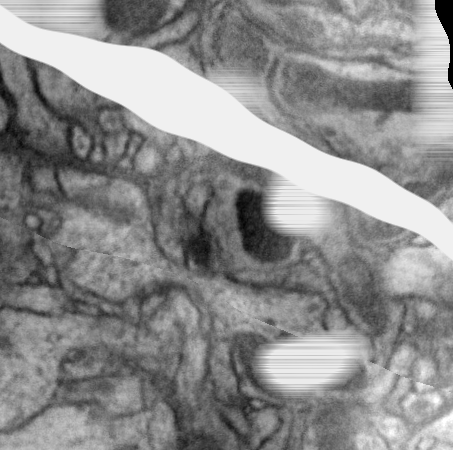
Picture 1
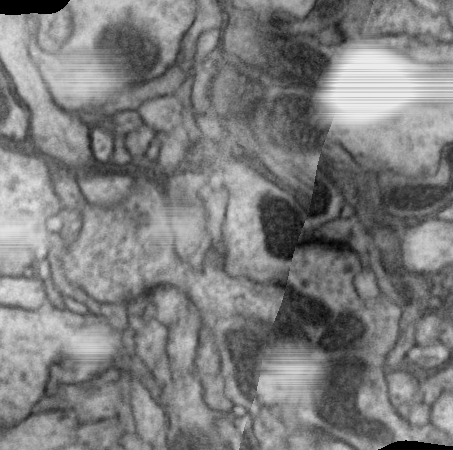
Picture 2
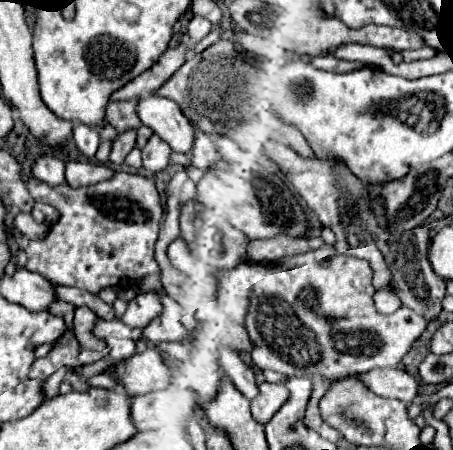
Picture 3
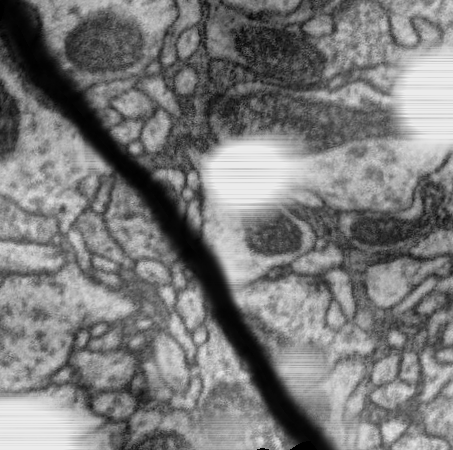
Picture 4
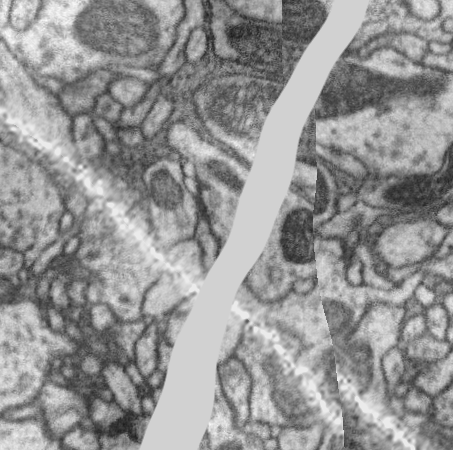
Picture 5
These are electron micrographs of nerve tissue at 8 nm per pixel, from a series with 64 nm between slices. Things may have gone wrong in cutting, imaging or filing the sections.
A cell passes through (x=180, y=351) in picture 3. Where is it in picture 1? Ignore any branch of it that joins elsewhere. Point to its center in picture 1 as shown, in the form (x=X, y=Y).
(x=153, y=365)

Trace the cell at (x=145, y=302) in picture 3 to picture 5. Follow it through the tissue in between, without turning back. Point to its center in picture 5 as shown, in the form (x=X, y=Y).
(x=146, y=348)

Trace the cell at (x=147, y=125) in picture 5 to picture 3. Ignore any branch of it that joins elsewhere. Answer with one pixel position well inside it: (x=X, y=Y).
(x=156, y=155)

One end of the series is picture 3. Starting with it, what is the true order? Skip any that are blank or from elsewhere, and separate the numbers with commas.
3, 1, 2, 4, 5

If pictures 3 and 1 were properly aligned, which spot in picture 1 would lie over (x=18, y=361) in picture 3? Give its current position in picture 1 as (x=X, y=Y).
(x=46, y=363)

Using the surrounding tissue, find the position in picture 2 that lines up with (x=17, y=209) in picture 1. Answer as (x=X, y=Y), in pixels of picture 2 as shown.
(x=38, y=211)

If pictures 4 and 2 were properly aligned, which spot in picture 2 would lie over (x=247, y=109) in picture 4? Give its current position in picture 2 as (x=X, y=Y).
(x=266, y=112)

